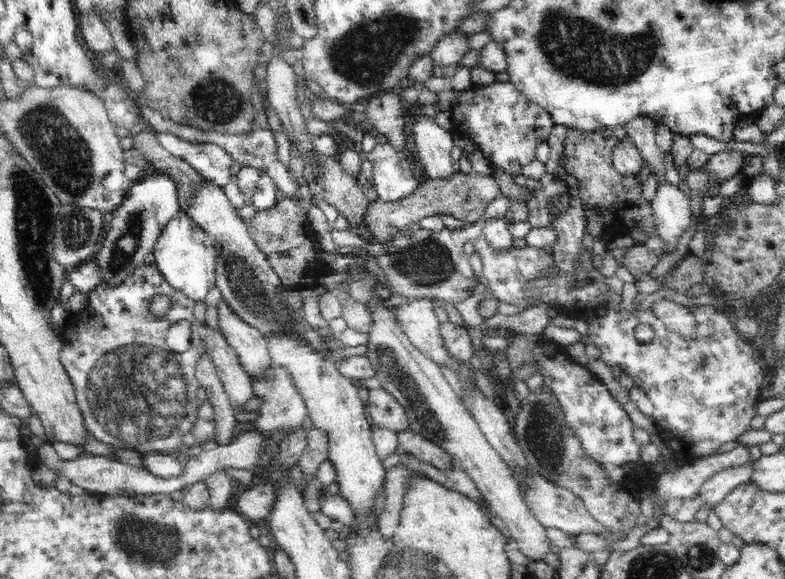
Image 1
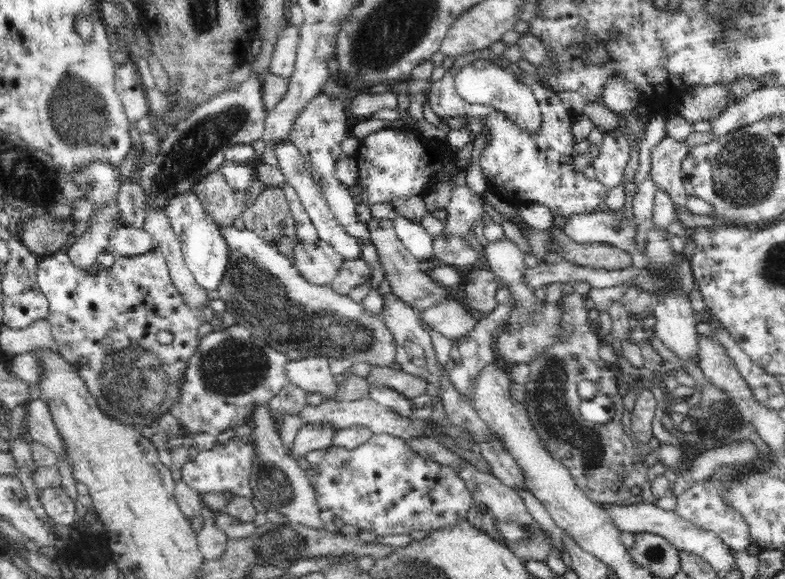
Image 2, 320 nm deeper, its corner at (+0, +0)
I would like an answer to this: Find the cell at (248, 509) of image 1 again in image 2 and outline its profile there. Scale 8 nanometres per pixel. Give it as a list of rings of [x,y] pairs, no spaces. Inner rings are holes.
[[[303,424],[294,438],[290,457],[296,460],[304,458],[310,451],[326,450],[332,446],[336,433],[330,425]]]

